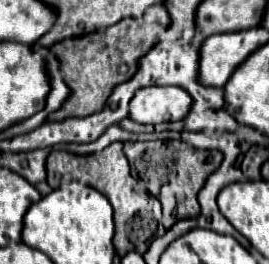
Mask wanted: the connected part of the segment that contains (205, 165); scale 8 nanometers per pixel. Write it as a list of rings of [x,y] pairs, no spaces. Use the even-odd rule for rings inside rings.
[[[168,141],[168,161],[166,167],[162,171],[162,179],[160,179],[160,187],[156,191],[158,201],[162,203],[162,211],[164,211],[164,227],[170,229],[176,221],[186,219],[186,217],[196,217],[200,213],[200,205],[198,205],[198,191],[202,189],[206,177],[210,173],[214,173],[218,169],[218,165],[222,163],[222,153],[212,149],[196,149],[184,141]]]

